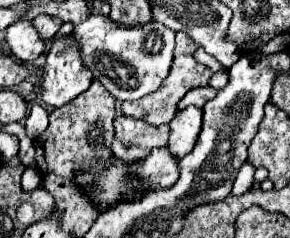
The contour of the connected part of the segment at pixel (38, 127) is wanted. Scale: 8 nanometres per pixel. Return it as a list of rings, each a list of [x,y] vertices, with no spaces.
[[[31,94],[29,98],[27,98],[27,102],[31,104],[31,112],[29,112],[29,116],[27,116],[27,124],[25,124],[25,130],[27,130],[27,136],[29,138],[37,138],[45,128],[47,128],[47,112],[39,106],[39,104],[35,104],[35,94]]]

